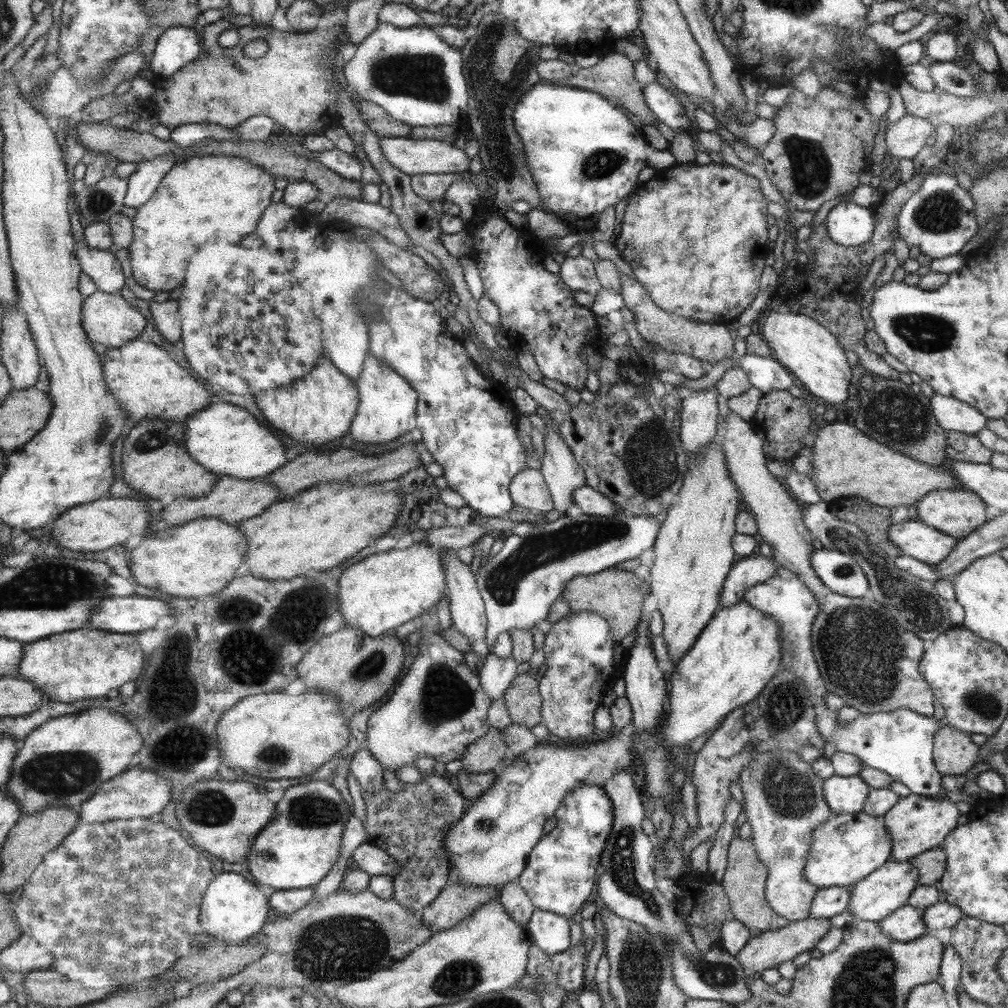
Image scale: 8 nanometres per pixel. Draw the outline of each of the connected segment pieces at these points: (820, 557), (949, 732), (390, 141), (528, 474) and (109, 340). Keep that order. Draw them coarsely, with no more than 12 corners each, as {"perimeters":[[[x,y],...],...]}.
{"perimeters":[[[821,548],[809,560],[834,593],[861,598],[868,579],[848,554]],[[949,725],[932,740],[932,758],[943,775],[965,775],[978,745]],[[381,137],[389,164],[407,176],[468,171],[453,143]],[[525,469],[508,487],[513,504],[535,516],[554,509],[538,470]],[[96,290],[83,304],[91,341],[121,348],[145,317],[120,293]]]}

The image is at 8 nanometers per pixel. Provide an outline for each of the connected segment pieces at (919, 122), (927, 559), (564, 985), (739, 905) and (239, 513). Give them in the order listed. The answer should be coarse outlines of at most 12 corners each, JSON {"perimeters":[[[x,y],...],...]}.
{"perimeters":[[[903,114],[884,130],[886,152],[912,160],[934,133],[927,119]],[[916,519],[893,523],[888,540],[927,565],[939,564],[956,538]],[[583,919],[582,942],[547,957],[536,945],[528,950],[528,988],[541,998],[549,984],[579,994],[593,921]],[[734,837],[719,883],[732,918],[753,936],[772,929],[768,870],[750,839]],[[223,475],[163,506],[172,528],[203,517],[237,526],[275,503],[271,483]]]}

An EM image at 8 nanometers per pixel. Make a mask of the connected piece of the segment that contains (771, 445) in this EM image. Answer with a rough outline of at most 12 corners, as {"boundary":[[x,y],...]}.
{"boundary":[[763,394],[751,425],[768,458],[792,461],[811,418],[803,398]]}

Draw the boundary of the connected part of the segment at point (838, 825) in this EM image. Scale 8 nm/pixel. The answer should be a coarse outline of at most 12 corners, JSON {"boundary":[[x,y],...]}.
{"boundary":[[882,817],[813,828],[804,880],[849,886],[892,856]]}

